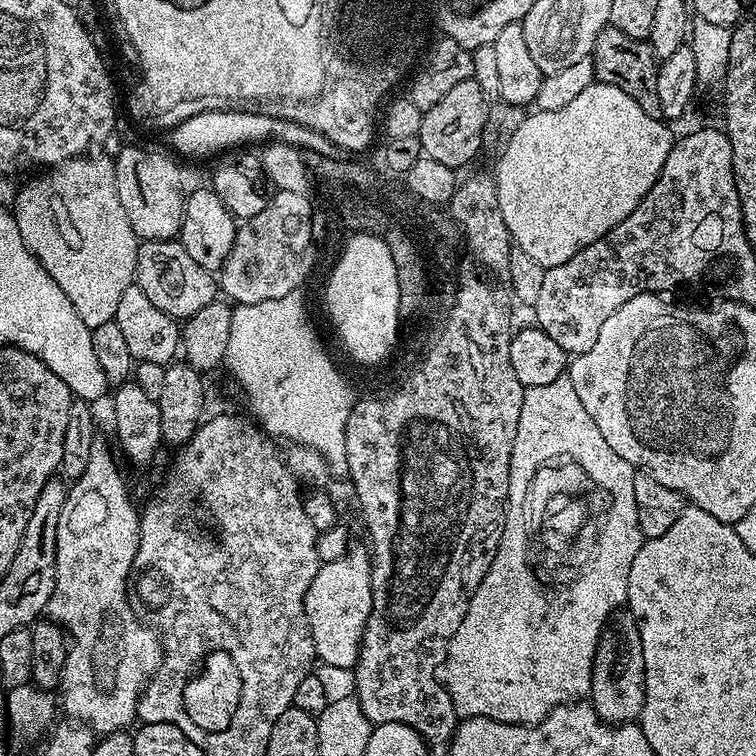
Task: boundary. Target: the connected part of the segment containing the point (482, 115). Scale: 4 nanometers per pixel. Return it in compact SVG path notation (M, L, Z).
M458 82L458 86L453 86L442 97L438 106L430 106L430 110L424 113L419 135L423 155L451 168L463 169L463 164L470 163L482 152L483 126L486 123L488 108L489 104L482 98L478 82Z

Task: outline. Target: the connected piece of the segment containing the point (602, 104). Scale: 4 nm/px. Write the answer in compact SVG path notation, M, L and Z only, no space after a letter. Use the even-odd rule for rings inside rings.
M593 82L590 86L586 86L586 90L582 90L582 94L578 94L578 98L573 98L567 106L562 106L562 110L546 110L545 112L536 110L533 113L533 116L532 113L525 115L518 130L514 131L514 136L504 145L498 156L500 161L497 162L496 168L494 167L494 175L498 190L498 206L502 210L502 222L506 222L506 230L511 243L520 247L530 258L534 258L534 261L546 269L562 266L562 262L570 262L570 258L574 258L574 254L578 254L578 250L591 246L598 238L602 238L610 230L614 230L614 226L618 226L618 222L622 222L632 213L634 206L638 206L638 202L642 202L642 198L646 198L650 186L654 186L654 182L666 162L666 154L670 154L672 149L674 135L672 136L671 130L668 129L671 127L660 116L646 114L646 110L642 110L642 106L638 106L638 102L634 102L634 98L630 98L630 94L626 94L626 90L618 90L618 86L599 82Z

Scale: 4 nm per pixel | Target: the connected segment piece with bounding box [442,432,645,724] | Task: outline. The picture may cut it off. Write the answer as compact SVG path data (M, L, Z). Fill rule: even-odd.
M580 432L514 434L514 450L510 454L510 490L502 537L499 538L490 569L479 586L471 591L466 618L462 618L458 634L448 640L448 655L442 665L442 683L454 702L457 717L484 717L504 724L540 724L557 704L580 702L591 693L592 663L598 638L605 623L613 619L614 613L628 603L630 566L634 566L634 558L645 542L638 526L638 505L632 504L634 474L637 469L630 462L626 462L626 458L618 458L618 454L610 450L606 438L600 440L601 436L600 432L584 432L584 440L580 440ZM560 450L570 450L571 453L578 454L579 460L584 464L579 471L586 474L587 479L597 489L603 490L606 496L608 491L612 501L608 499L606 504L606 534L599 545L598 558L594 559L584 581L572 588L572 592L568 593L560 606L552 607L550 602L540 596L540 589L532 584L532 576L528 576L528 568L524 568L524 528L520 528L520 500L524 500L524 484L530 483L535 479L537 471L555 461Z

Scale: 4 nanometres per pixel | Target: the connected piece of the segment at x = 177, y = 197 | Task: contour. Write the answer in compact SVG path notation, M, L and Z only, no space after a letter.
M124 148L115 153L116 185L122 210L134 226L134 234L141 241L174 240L180 235L184 217L186 187L180 177L180 168L164 152L151 152L148 148Z

